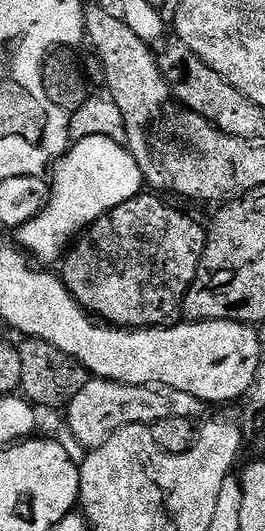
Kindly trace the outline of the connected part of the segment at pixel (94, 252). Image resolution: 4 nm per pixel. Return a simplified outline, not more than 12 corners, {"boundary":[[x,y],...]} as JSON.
{"boundary":[[142,192],[70,245],[59,277],[126,330],[181,314],[206,227]]}

